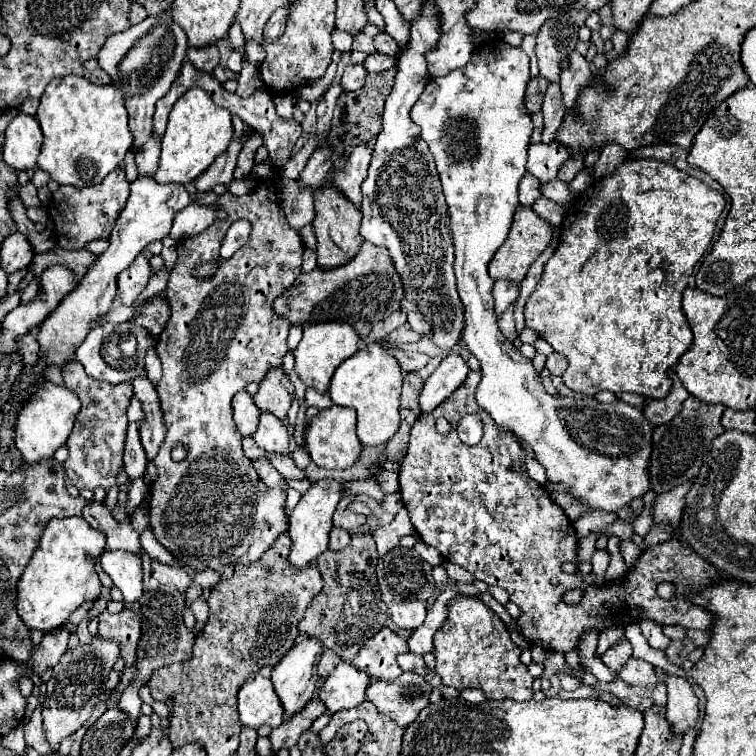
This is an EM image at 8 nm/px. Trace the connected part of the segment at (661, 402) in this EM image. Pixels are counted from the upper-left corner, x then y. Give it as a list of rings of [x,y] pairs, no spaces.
[[[675,367],[669,369],[669,377],[673,381],[673,387],[669,391],[669,395],[665,399],[645,399],[645,417],[653,423],[667,423],[671,421],[671,417],[675,417],[679,413],[679,409],[683,407],[683,401],[689,397],[689,391],[683,387],[683,383],[679,381]]]

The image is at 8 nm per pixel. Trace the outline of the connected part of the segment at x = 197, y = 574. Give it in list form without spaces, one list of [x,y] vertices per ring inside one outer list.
[[[185,566],[184,569],[191,575],[191,577],[193,577],[193,581],[195,581],[195,583],[199,583],[201,587],[213,587],[213,585],[215,585],[215,583],[219,583],[219,579],[221,579],[221,573],[211,571],[211,569],[193,571],[193,573],[187,566]]]

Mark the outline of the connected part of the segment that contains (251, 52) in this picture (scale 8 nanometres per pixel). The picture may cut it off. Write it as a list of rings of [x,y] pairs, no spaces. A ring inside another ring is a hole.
[[[245,41],[245,53],[247,53],[247,61],[255,67],[261,65],[261,59],[265,57],[263,47],[257,47],[253,41]]]

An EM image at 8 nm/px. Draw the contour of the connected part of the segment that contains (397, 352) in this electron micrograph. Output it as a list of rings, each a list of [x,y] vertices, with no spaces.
[[[393,349],[393,357],[397,359],[403,371],[419,371],[429,361],[429,357],[423,353],[411,353],[411,351],[401,351],[401,349]]]

